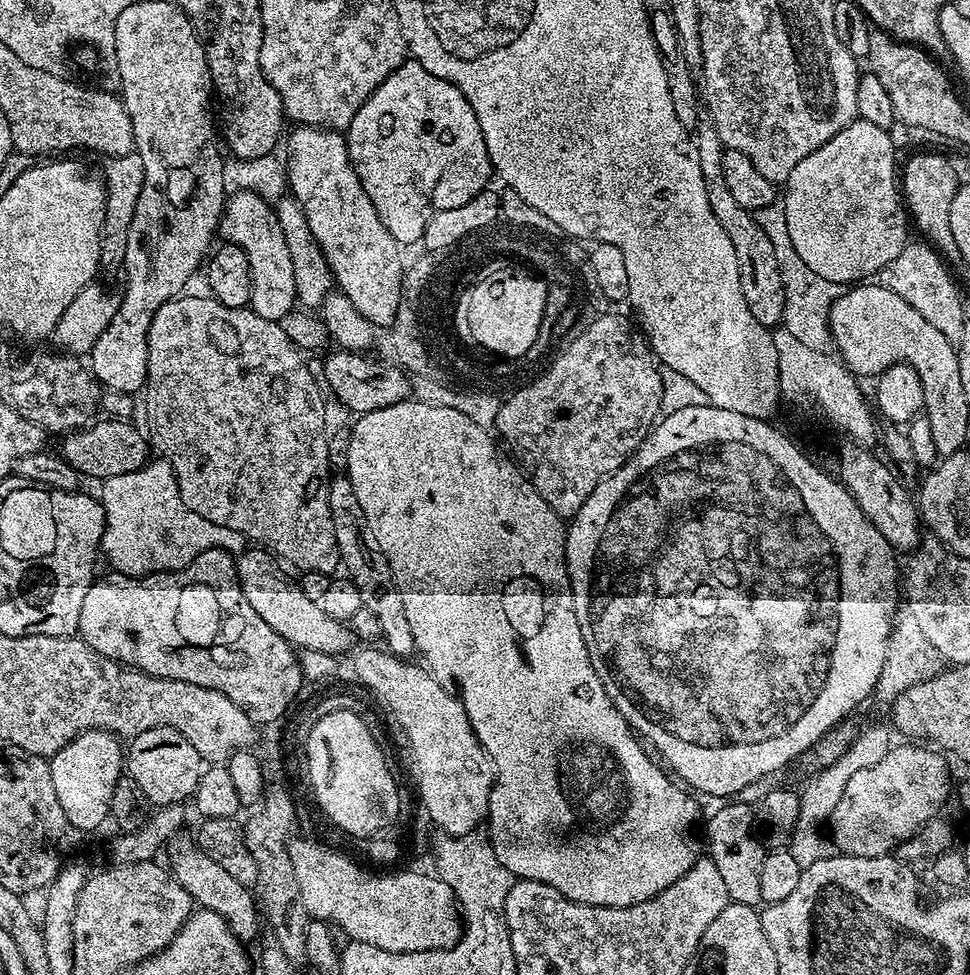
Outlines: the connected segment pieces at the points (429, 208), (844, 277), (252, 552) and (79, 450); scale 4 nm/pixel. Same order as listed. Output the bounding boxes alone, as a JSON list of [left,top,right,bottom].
[[346,58,494,246],[782,118,910,286],[236,546,354,657],[58,418,150,482]]

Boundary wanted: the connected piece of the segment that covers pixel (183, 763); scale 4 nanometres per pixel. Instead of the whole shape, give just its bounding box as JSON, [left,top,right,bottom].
[126,728,202,806]

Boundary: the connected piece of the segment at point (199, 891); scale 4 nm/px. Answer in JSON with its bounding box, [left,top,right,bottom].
[166,834,262,942]

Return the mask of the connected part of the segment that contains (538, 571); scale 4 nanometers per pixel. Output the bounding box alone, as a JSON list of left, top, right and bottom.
[346,398,698,908]

